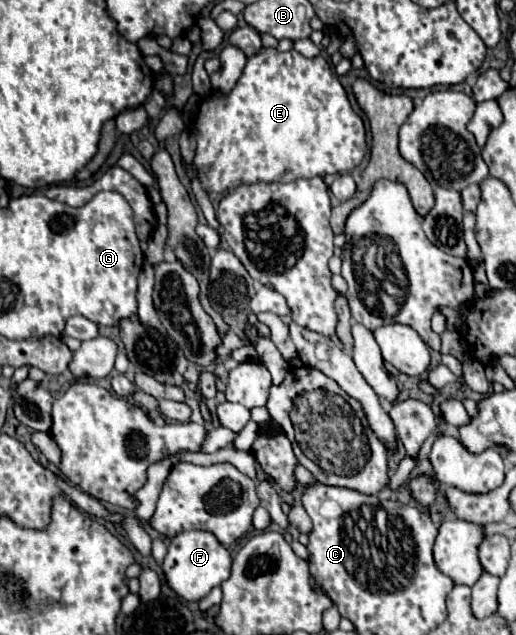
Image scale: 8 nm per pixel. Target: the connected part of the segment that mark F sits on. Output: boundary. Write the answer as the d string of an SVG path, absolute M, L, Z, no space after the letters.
M191 530L191 532L181 532L175 538L171 538L169 552L163 560L163 572L169 582L169 586L185 600L189 602L199 602L209 594L213 586L219 586L223 580L229 578L231 574L231 562L233 556L227 546L223 546L215 534L203 532L203 530Z

